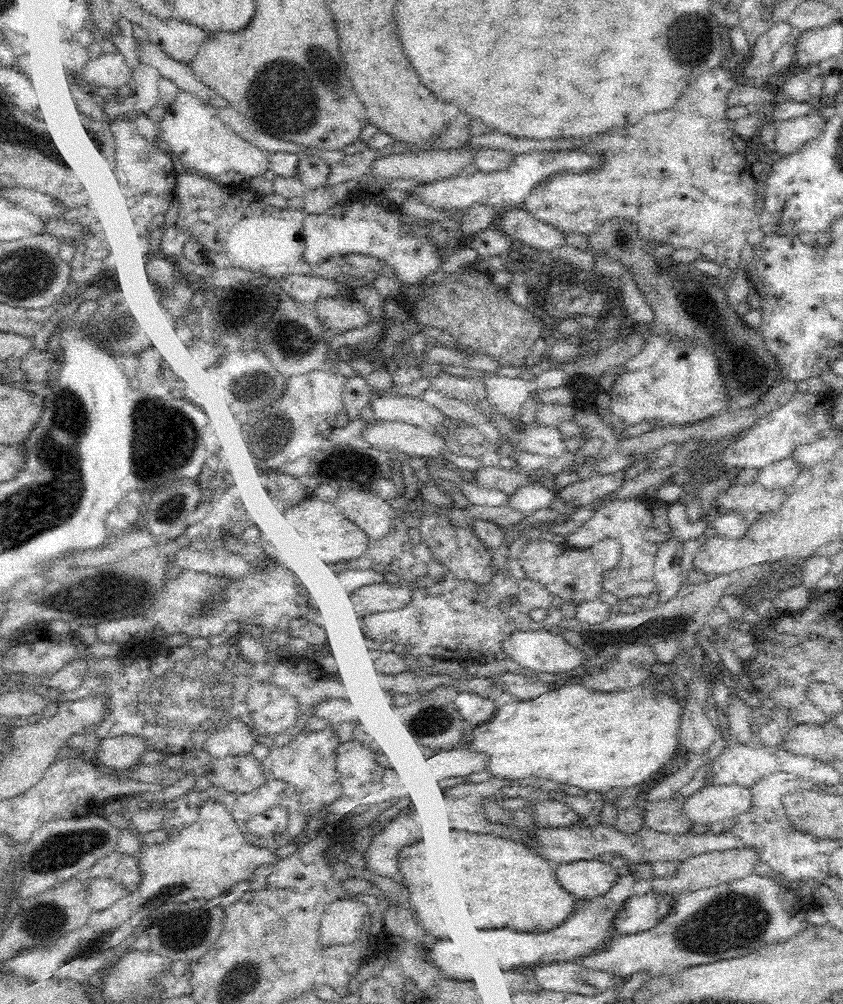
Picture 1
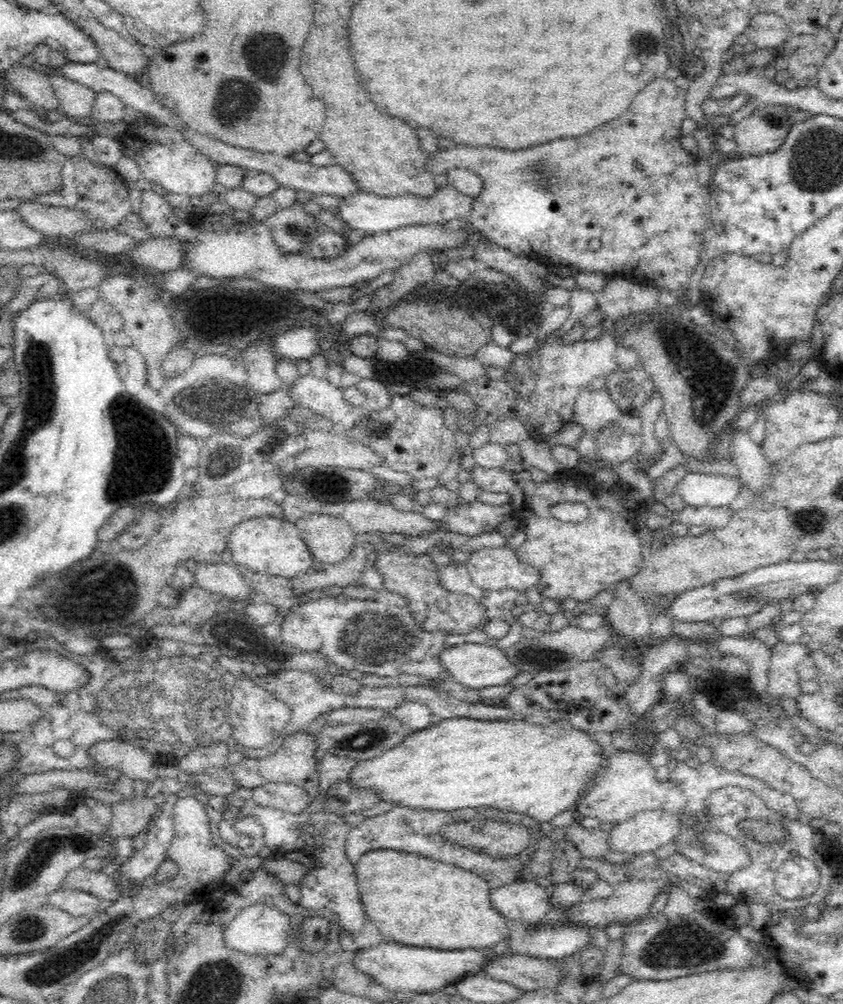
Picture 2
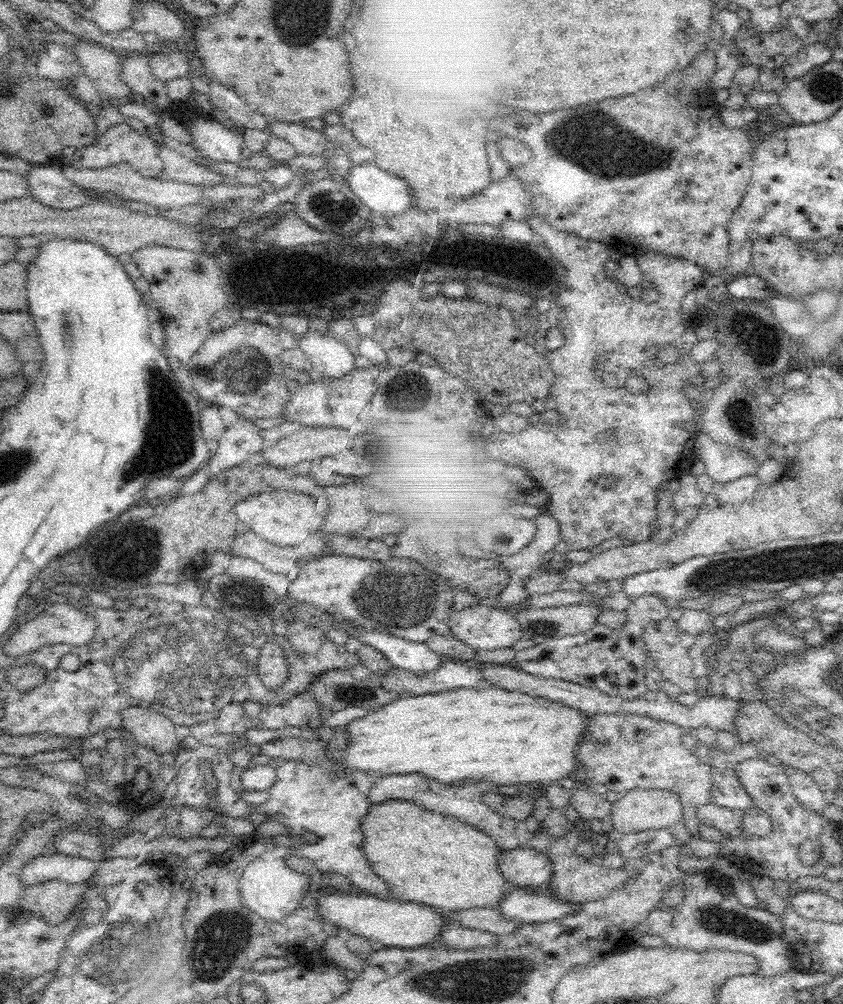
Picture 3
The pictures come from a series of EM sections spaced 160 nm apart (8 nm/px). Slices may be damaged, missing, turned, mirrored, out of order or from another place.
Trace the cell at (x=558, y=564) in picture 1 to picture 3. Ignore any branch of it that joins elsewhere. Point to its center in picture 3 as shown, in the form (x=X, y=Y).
(x=505, y=535)

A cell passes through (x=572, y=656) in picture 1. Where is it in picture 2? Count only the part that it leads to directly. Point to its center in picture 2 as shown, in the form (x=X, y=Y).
(x=474, y=666)

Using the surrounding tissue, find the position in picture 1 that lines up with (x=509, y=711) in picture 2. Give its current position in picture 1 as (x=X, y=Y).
(x=566, y=690)

